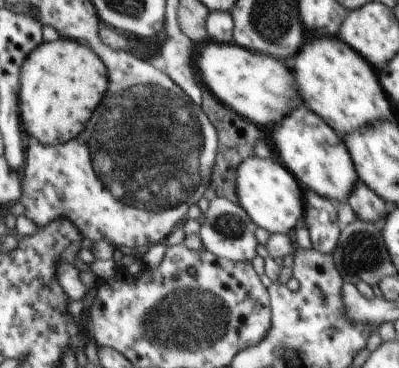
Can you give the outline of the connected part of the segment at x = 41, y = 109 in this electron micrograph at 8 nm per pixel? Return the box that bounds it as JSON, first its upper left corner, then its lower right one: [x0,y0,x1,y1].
[19,37,108,146]

